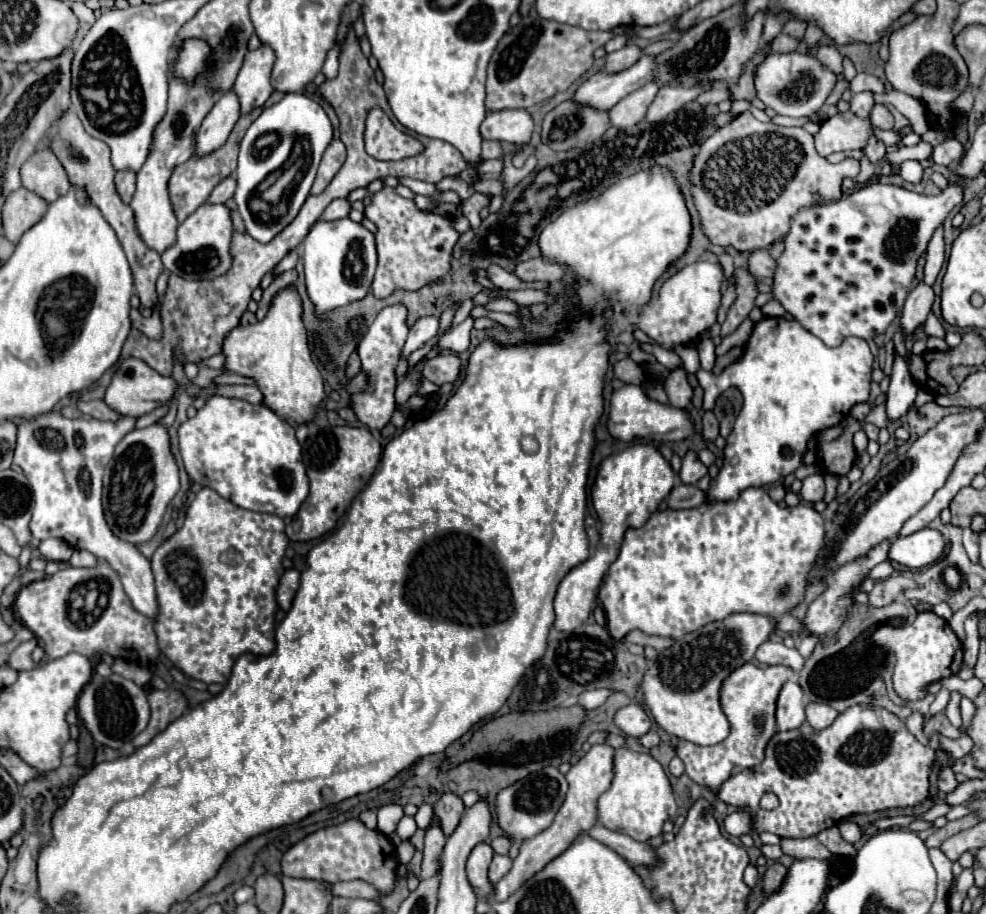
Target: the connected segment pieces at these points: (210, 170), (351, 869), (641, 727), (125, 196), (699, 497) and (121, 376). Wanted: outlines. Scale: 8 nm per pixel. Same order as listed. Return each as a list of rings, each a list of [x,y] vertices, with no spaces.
[[[252,110],[248,116],[242,116],[242,118],[236,122],[236,126],[234,126],[228,142],[226,142],[222,148],[218,148],[216,152],[212,152],[210,156],[206,156],[206,158],[194,158],[194,160],[190,158],[188,162],[178,164],[178,166],[174,168],[174,172],[172,172],[170,180],[168,180],[168,192],[170,192],[170,202],[172,202],[172,208],[174,208],[174,214],[176,214],[176,218],[178,218],[180,222],[186,220],[200,204],[204,204],[204,202],[208,200],[210,192],[214,190],[214,186],[216,186],[222,178],[234,174],[234,168],[236,168],[236,162],[238,162],[238,144],[240,144],[242,136],[244,136],[246,128],[258,118],[258,114],[260,114],[260,110]]]
[[[350,818],[342,824],[322,828],[298,844],[294,844],[282,858],[282,874],[292,878],[320,880],[320,882],[342,882],[342,880],[364,880],[372,884],[380,896],[388,896],[396,888],[396,846],[380,830],[366,828],[358,818]]]
[[[630,704],[626,708],[620,708],[614,716],[614,724],[626,736],[634,736],[634,738],[640,738],[642,734],[646,734],[650,730],[650,718],[638,704]]]
[[[116,172],[116,192],[124,204],[130,204],[136,188],[136,174],[134,172]]]
[[[680,484],[680,486],[672,488],[672,492],[668,496],[668,508],[670,510],[696,508],[704,502],[706,502],[706,492],[698,490],[696,486],[688,486],[688,484]]]
[[[128,358],[116,370],[112,384],[106,390],[104,402],[124,416],[138,418],[138,416],[150,414],[152,410],[156,410],[160,406],[168,406],[172,402],[176,390],[178,390],[178,384],[172,376],[162,376],[162,374],[154,372],[146,362],[142,362],[138,358]]]

